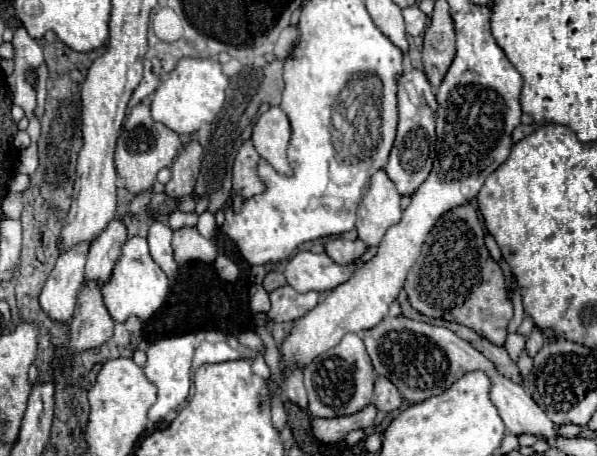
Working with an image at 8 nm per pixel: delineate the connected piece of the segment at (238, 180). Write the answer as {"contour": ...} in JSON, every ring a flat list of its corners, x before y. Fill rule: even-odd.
{"contour":[[245,140,235,156,233,164,233,210,241,210,243,202,253,198,255,194,265,192,265,182,261,182,257,174,257,164,261,156,257,154,253,140]]}

